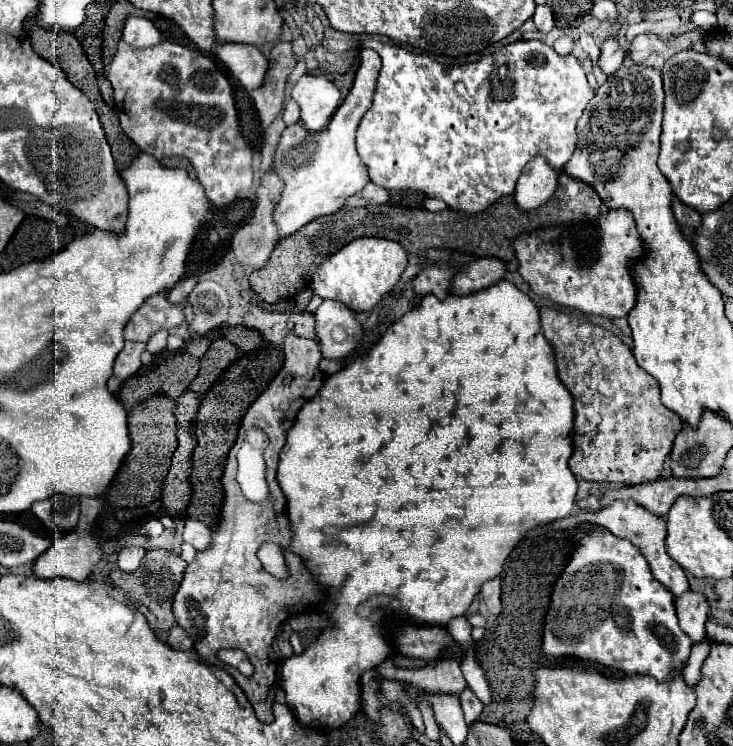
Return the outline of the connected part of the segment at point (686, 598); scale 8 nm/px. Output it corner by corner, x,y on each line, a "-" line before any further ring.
688,589
686,593
682,593
682,597
676,599
676,613
680,619
680,627
694,643
706,637
704,623
708,619
708,609
710,607
706,595
696,593
692,589

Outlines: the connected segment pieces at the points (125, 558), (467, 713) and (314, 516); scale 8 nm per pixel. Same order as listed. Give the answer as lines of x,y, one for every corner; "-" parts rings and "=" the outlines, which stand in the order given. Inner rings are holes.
130,545
118,547
116,553
118,553
118,567
122,571
126,571
126,573
136,571
138,565
140,565
140,559
144,557
144,549
142,547
130,547
=
464,689
460,693
460,701
462,701
462,709
464,709
464,719
466,719
466,725
474,725
480,721
480,713
482,713
482,703
478,701
478,697
470,691
470,689
=
506,279
490,285
486,291
482,289
470,295
448,295
444,301
436,299
434,295
426,295
420,307
408,311
386,331
366,359
356,359
342,371
330,375
320,387
318,395
302,405
294,425
288,429
286,445
282,447
278,459
276,479
286,497
290,531
294,533
290,541
290,553
298,553
302,561
306,561
314,581
322,587
324,601
320,607
330,619
330,625
322,629
322,633
308,645
308,649
304,649
302,655
286,659
280,667
278,685
284,689
286,703
300,723
322,729
338,729
346,725
346,721
350,721
354,713
362,709
362,673
380,667
392,653
390,623
394,617
408,619
414,625
446,627
450,619
466,615
474,597
480,593
482,583
500,575
506,557
530,529
572,513
576,495
576,477
568,469
568,459
572,455
572,419
572,397
556,375
552,347
540,329
538,305
534,305
-
374,595
390,597
388,613
370,617
356,615
356,609

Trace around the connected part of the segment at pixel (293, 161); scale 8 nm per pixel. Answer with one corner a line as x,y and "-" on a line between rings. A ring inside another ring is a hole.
360,51
360,67
354,79
354,85
330,119
324,131
308,131
300,123
284,129
280,143
274,155
274,167
284,179
284,193
276,207
276,223
280,237
286,237
316,217
336,213
344,201
368,183
368,169
362,165
362,159
356,151
356,129
362,115
370,109
370,101
376,89
376,77
380,69
380,57
376,51

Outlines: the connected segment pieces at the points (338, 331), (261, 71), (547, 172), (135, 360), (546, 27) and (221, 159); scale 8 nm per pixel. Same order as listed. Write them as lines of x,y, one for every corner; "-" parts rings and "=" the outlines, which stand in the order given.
324,299
314,317
324,359
342,359
350,355
364,335
364,327
356,319
356,313
342,305
342,301
=
218,45
218,59
232,71
246,91
260,89
266,81
268,59
252,45
=
534,157
516,183
516,207
522,211
534,211
542,207
556,191
556,179
558,173
542,157
=
126,341
124,349
118,353
118,357
114,361
114,375
118,379
122,379
122,381
128,379
128,377
132,377
140,369
140,365
142,365
140,355
142,355
144,349
146,349
146,343
=
538,5
532,19
534,19
538,31
550,31
554,27
554,17
552,17
552,11
548,5
=
120,41
106,77
114,89
114,107
120,119
120,127
124,135
132,139
144,153
150,153
156,159
188,157
196,167
206,195
218,207
230,205
240,191
250,189
252,149
240,133
232,87
210,57
206,57
198,49
188,49
172,41
162,41
146,49
134,49
132,45

